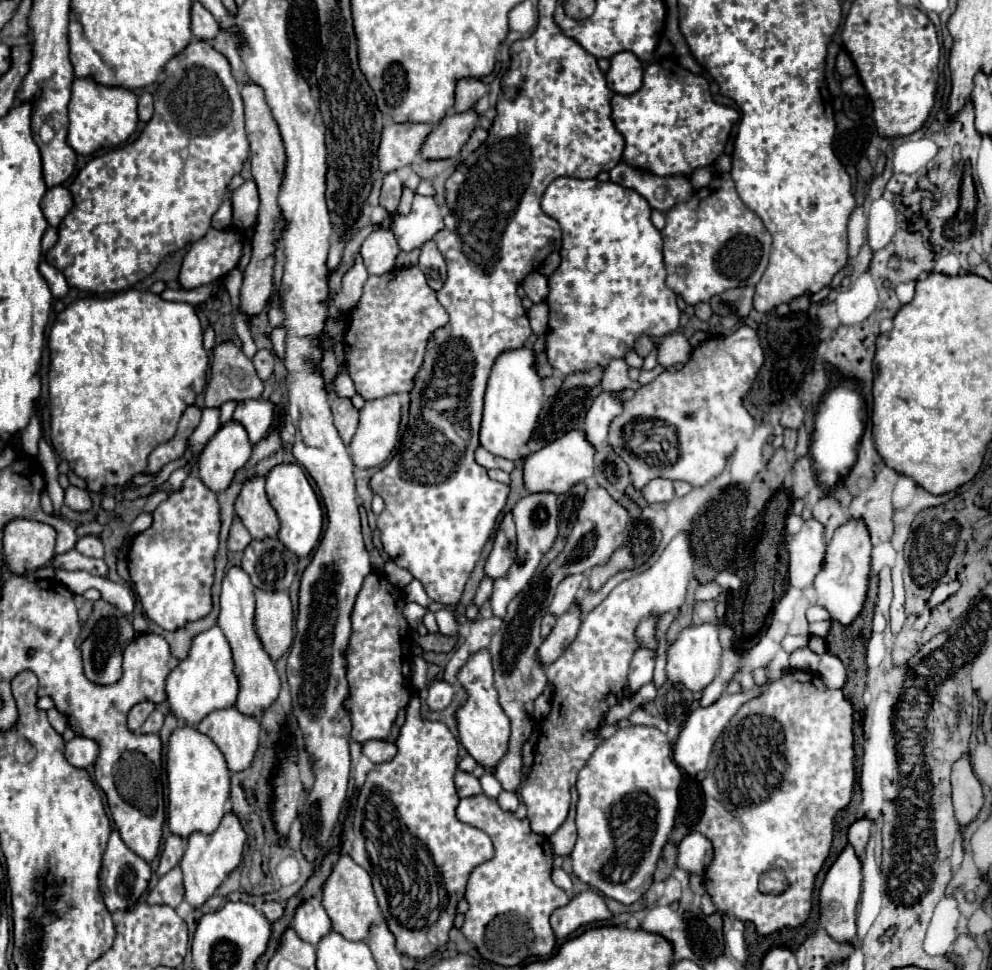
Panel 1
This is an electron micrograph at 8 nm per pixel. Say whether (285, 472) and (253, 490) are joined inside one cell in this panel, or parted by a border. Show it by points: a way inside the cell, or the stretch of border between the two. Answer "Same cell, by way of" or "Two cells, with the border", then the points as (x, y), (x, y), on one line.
Two cells, with the border (265, 477), (265, 492), (268, 496), (268, 501), (278, 514), (278, 519), (280, 520), (280, 531), (278, 531), (277, 538)

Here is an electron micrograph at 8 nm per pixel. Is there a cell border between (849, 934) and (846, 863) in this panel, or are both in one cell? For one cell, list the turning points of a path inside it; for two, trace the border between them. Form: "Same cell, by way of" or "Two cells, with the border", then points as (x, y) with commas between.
Same cell, by way of (849, 899)

